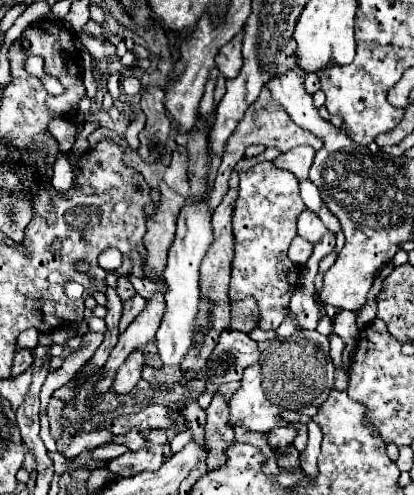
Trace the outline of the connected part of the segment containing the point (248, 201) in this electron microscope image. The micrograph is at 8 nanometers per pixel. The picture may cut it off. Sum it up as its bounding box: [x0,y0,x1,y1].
[230,162,306,330]

